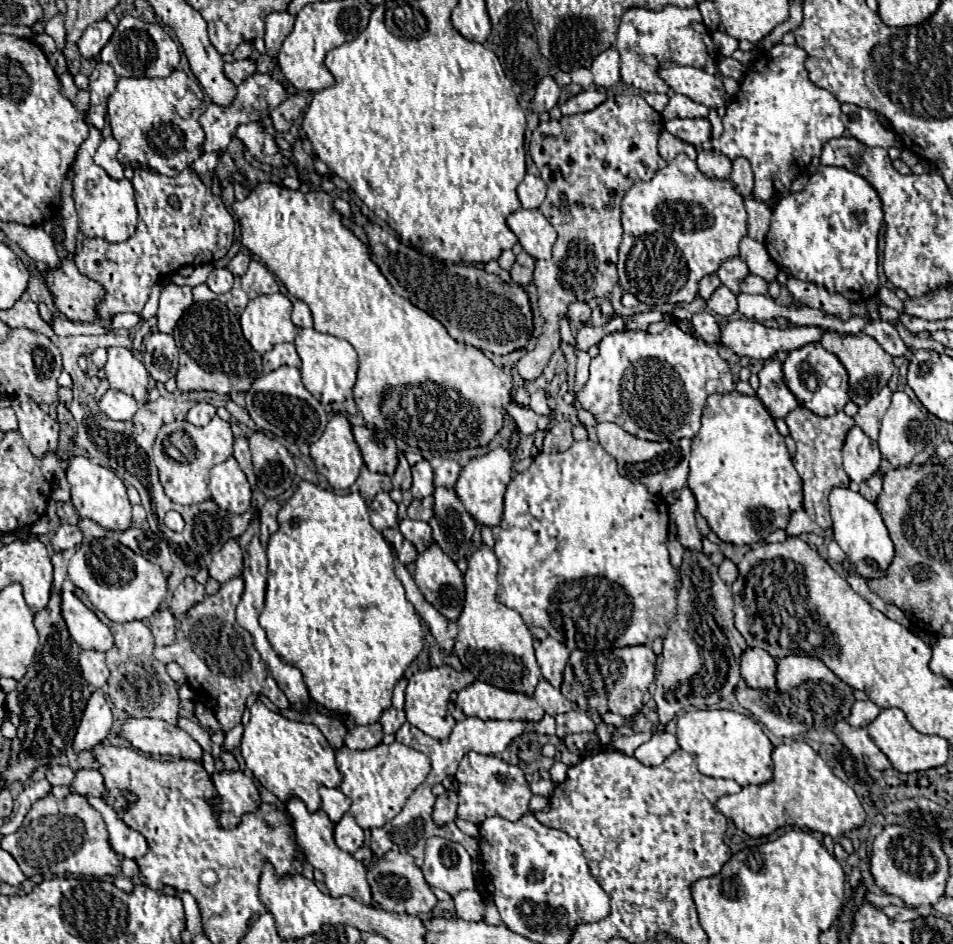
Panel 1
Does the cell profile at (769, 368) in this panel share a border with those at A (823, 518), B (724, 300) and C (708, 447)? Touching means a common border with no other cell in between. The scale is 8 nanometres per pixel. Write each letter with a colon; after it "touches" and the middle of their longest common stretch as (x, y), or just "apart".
A: touches (791, 411)
B: apart
C: touches (764, 406)

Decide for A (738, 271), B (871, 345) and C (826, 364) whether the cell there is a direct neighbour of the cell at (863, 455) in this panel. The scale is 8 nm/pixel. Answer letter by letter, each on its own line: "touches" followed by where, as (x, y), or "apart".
A: apart
B: apart
C: apart

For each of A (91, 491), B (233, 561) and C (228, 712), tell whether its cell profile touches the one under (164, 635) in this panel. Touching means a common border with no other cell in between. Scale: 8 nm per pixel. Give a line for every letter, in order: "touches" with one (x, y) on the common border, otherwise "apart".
A: apart
B: apart
C: touches (173, 641)

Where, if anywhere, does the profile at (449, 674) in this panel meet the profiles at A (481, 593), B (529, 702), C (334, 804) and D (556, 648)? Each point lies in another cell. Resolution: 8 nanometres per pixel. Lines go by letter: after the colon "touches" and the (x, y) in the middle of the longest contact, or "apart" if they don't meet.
A: touches (470, 672)
B: touches (467, 686)
C: apart
D: apart

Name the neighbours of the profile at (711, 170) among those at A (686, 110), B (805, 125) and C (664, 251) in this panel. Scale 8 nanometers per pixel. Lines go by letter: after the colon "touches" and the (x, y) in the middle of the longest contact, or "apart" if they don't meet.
A: apart
B: touches (717, 151)
C: touches (707, 175)

